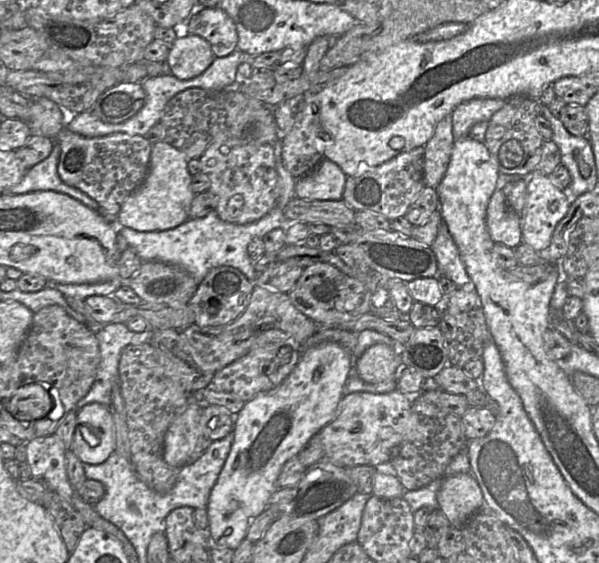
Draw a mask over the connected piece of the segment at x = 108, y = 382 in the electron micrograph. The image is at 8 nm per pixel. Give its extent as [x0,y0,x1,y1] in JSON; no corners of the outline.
[76,323,153,411]

